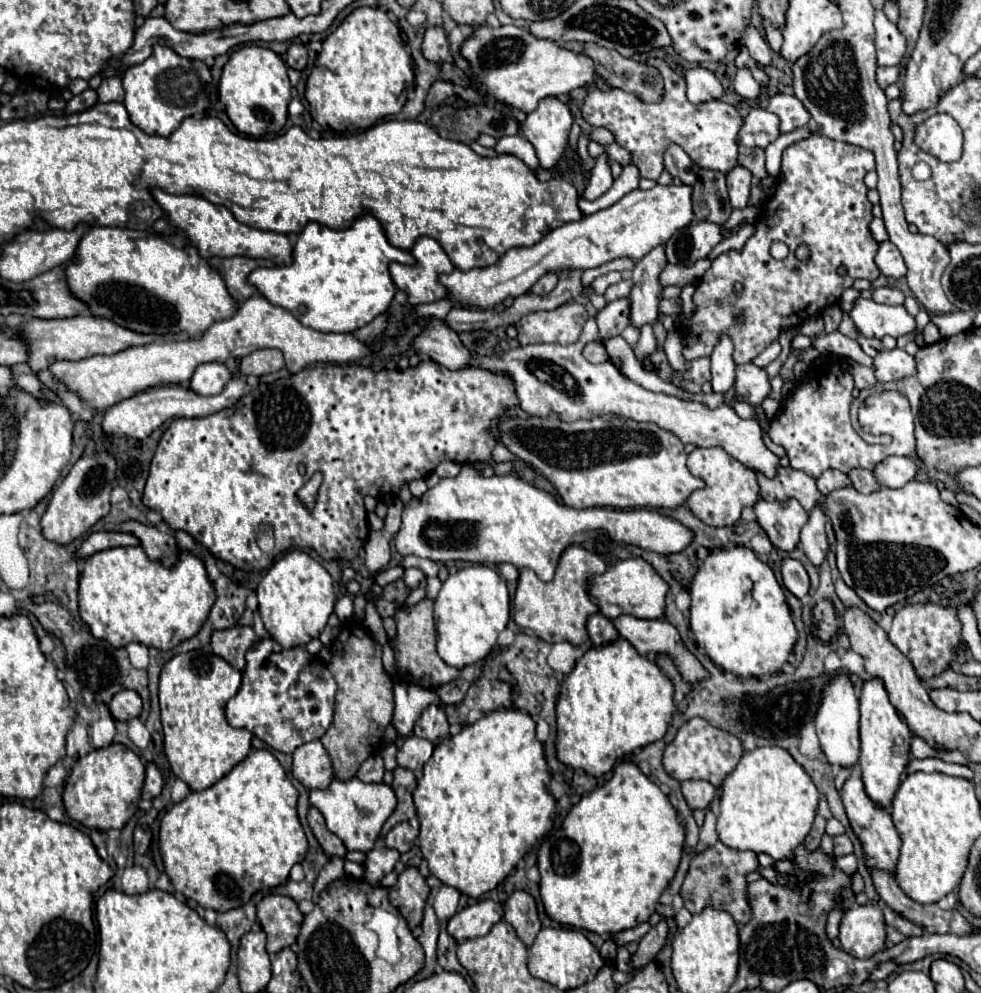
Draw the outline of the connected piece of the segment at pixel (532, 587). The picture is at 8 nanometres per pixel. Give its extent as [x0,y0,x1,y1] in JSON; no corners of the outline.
[513,544,605,644]

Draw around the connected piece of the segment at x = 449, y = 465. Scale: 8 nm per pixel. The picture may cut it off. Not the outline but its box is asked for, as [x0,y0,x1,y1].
[435,462,459,478]

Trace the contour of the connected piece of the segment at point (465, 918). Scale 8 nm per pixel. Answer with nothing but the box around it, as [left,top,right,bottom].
[449,898,503,942]

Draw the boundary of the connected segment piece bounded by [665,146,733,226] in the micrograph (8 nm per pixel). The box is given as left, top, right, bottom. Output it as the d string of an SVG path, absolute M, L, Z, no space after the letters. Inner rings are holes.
M669 146L665 152L665 170L673 174L673 178L681 180L683 184L693 188L693 210L695 210L695 220L707 220L713 224L723 226L729 216L731 216L731 204L727 196L727 186L725 186L725 176L715 172L715 170L703 170L699 168L679 146Z

